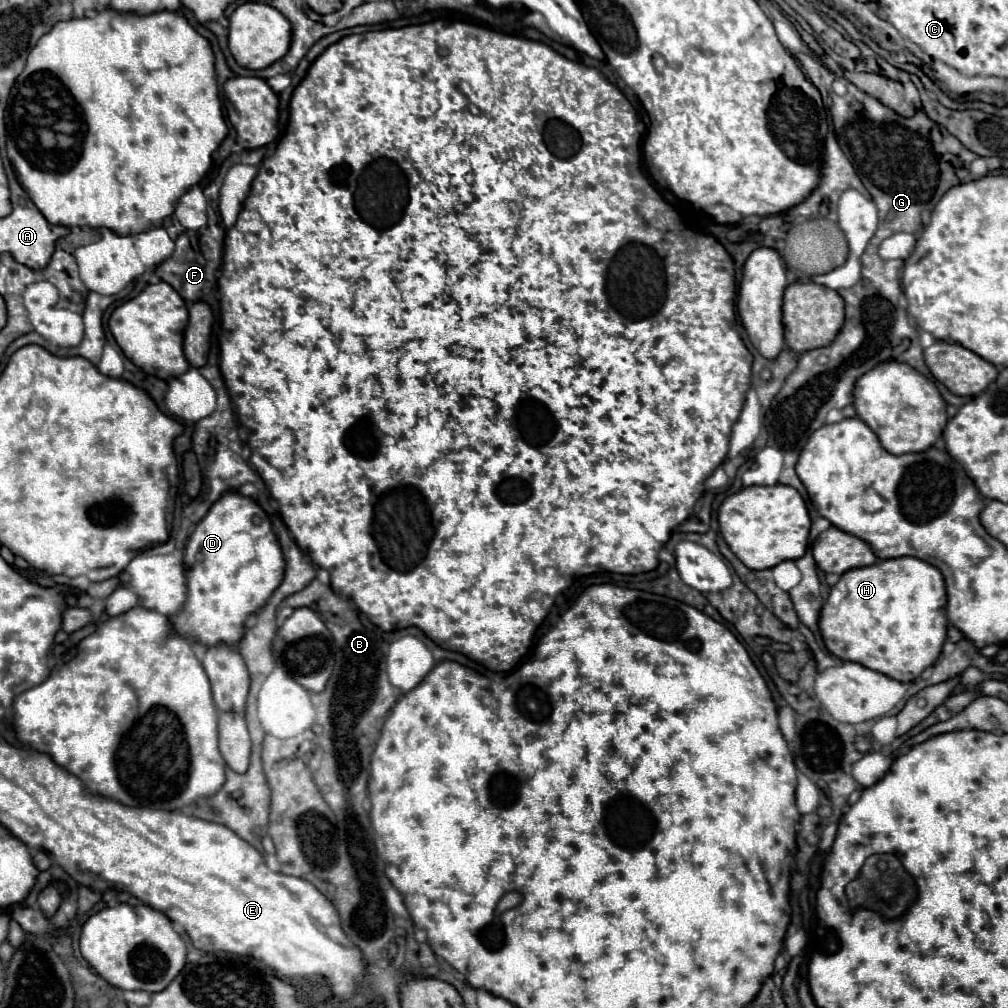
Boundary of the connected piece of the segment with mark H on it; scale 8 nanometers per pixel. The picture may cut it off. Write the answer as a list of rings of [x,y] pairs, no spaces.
[[[897,557],[843,573],[821,609],[819,627],[825,647],[837,659],[853,659],[853,663],[881,671],[891,679],[911,681],[931,667],[943,649],[947,639],[945,603],[945,583],[937,567],[915,557]]]

